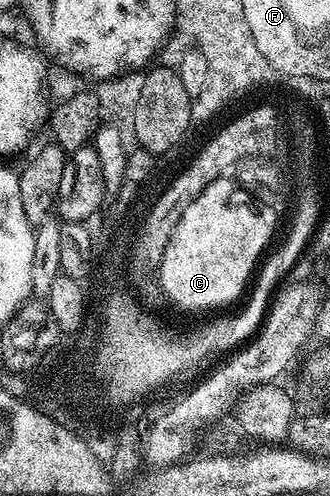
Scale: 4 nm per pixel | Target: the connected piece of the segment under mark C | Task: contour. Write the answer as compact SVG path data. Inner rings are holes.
M218 182L188 210L187 217L184 217L180 227L170 236L159 270L160 293L180 310L216 312L220 310L219 306L230 305L240 293L245 293L262 255L269 249L264 240L268 237L268 230L271 230L271 223L272 218L267 215L257 216L242 196L234 194L233 188L227 182Z

